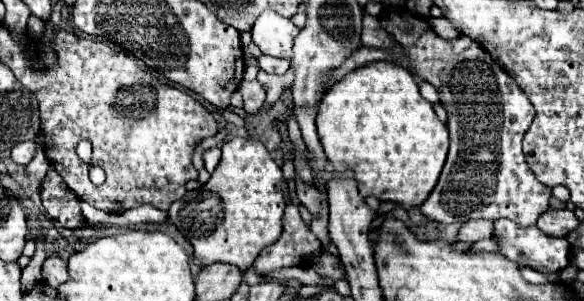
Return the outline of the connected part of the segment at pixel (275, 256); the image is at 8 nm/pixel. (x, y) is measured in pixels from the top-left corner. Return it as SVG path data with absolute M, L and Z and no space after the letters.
M289 202L283 214L281 238L275 244L261 250L261 254L253 262L253 270L259 276L267 276L273 270L301 266L307 264L317 250L321 250L321 242L303 222L299 208L293 202Z

